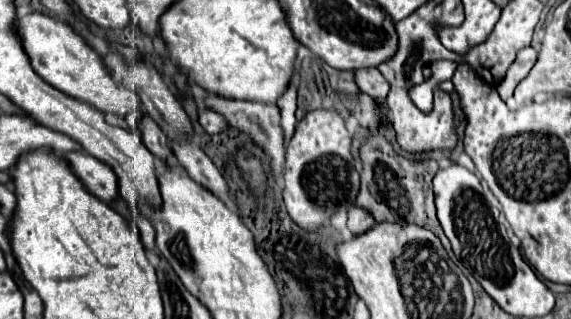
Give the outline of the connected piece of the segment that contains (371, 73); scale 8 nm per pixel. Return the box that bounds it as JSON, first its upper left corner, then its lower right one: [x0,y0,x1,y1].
[354,68,390,102]

